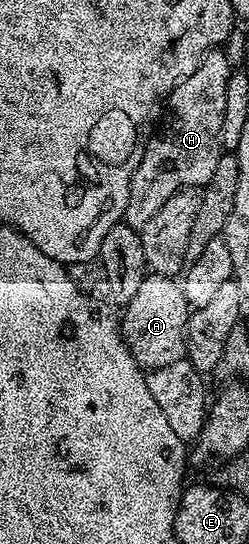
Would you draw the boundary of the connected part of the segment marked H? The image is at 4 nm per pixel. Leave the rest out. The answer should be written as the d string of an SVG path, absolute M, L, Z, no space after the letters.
M222 49L209 51L200 61L196 73L192 73L192 77L183 81L166 100L160 126L146 143L144 157L140 157L140 165L136 165L130 182L128 205L124 216L124 222L129 227L140 229L145 223L152 221L160 205L164 205L164 201L168 201L168 197L172 197L177 191L183 191L186 187L203 188L208 181L212 181L212 173L216 173L216 161L220 161L224 153L221 145L221 126L224 122L225 97L232 72L230 59L224 52Z

